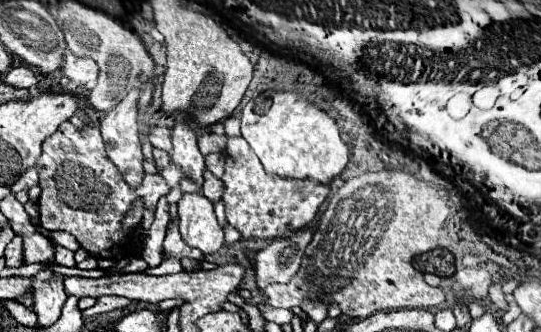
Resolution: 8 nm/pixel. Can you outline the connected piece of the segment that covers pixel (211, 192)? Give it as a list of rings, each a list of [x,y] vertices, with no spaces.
[[[210,171],[204,173],[204,185],[202,185],[202,195],[210,199],[212,203],[218,203],[222,197],[222,181],[214,179]]]

